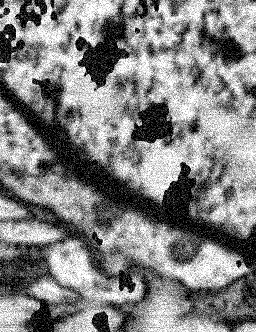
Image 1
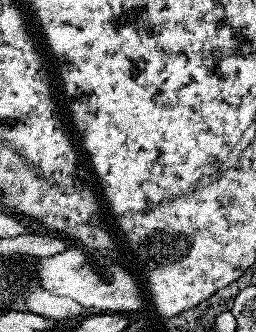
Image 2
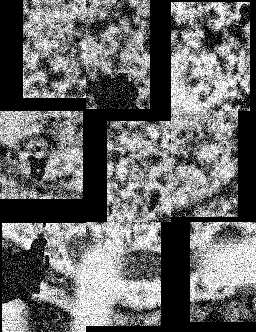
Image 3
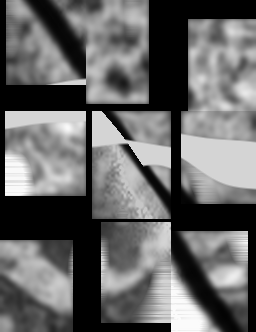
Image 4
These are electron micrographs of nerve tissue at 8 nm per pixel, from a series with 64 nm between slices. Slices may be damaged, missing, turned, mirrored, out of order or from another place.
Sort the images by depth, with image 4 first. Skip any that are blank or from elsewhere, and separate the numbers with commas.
4, 2, 1, 3

